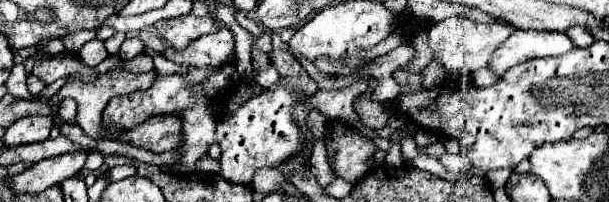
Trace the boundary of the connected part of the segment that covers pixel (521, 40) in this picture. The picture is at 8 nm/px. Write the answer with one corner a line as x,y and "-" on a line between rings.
514,31
500,47
492,53
488,67
494,75
504,75
510,67
536,57
564,55
576,45
558,31

